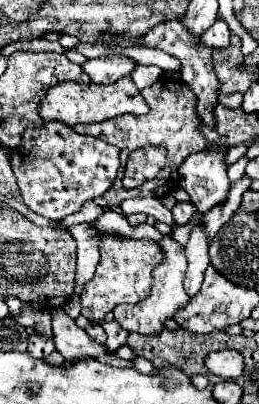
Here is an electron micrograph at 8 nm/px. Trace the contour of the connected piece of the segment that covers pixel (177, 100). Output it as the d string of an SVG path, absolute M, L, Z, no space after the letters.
M162 78L156 84L144 88L142 96L144 96L144 100L148 100L148 106L150 106L150 114L146 114L146 116L124 114L124 116L118 116L118 118L112 118L112 120L100 122L100 124L72 126L72 130L78 134L96 136L108 144L114 144L116 148L120 148L122 162L126 162L128 154L136 148L142 148L148 144L164 146L168 150L168 156L166 156L162 192L164 190L168 192L168 190L172 190L172 182L178 180L178 166L184 162L184 158L200 152L206 146L206 140L204 140L204 136L200 136L200 130L198 130L196 98L192 96L192 90L184 82L170 80L170 78Z

